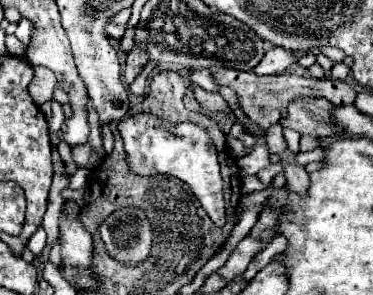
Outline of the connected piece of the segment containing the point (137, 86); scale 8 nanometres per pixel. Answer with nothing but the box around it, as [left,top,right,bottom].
[130,61,157,96]

